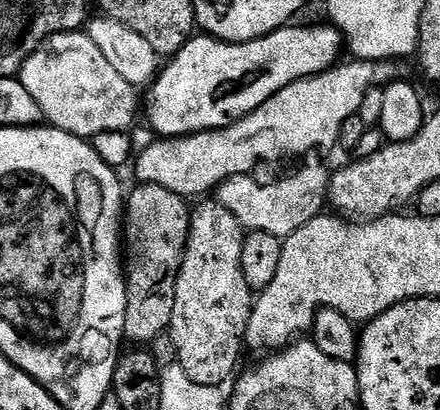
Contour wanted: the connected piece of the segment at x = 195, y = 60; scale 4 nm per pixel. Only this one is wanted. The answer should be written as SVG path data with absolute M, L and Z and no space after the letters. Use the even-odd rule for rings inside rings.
M294 26L281 27L271 35L247 43L223 43L222 40L205 33L195 34L187 39L179 51L169 56L168 62L145 92L147 95L144 95L144 119L146 115L151 129L155 131L153 134L167 139L178 139L181 135L195 135L201 131L215 131L227 127L248 117L248 113L260 109L260 105L280 93L280 89L292 85L297 79L310 79L314 75L329 71L343 58L344 40L337 27Z

